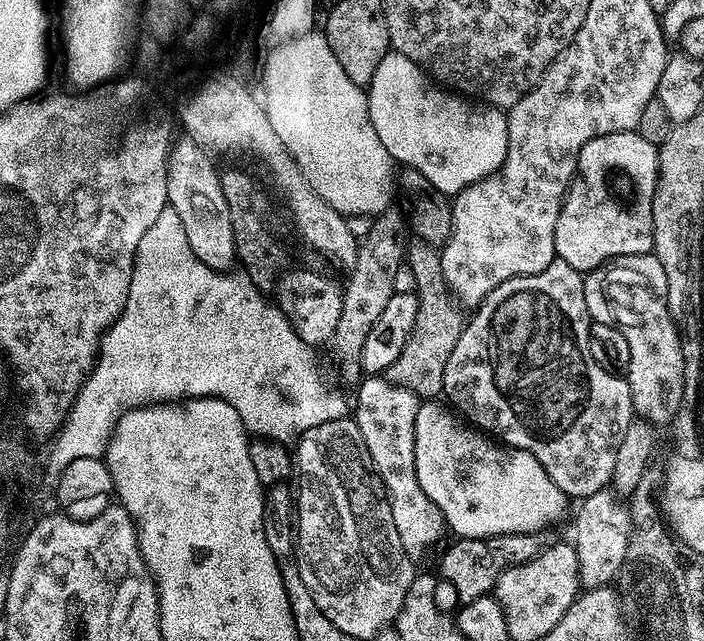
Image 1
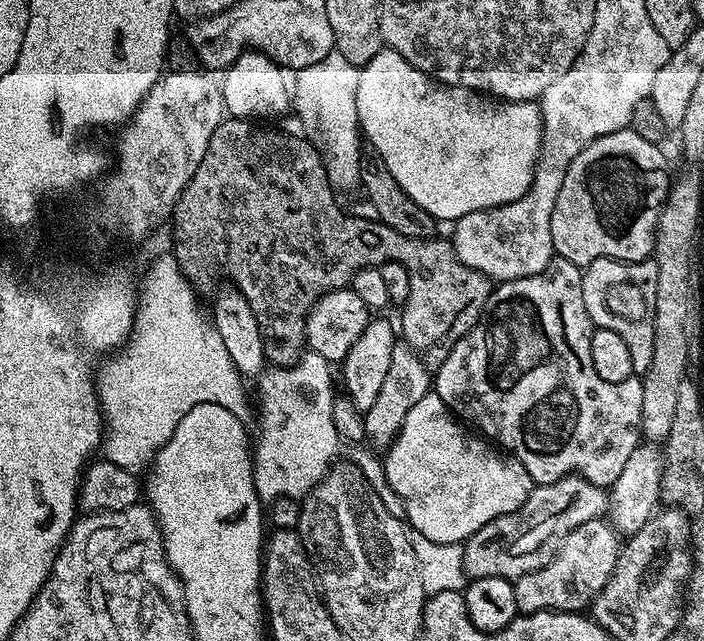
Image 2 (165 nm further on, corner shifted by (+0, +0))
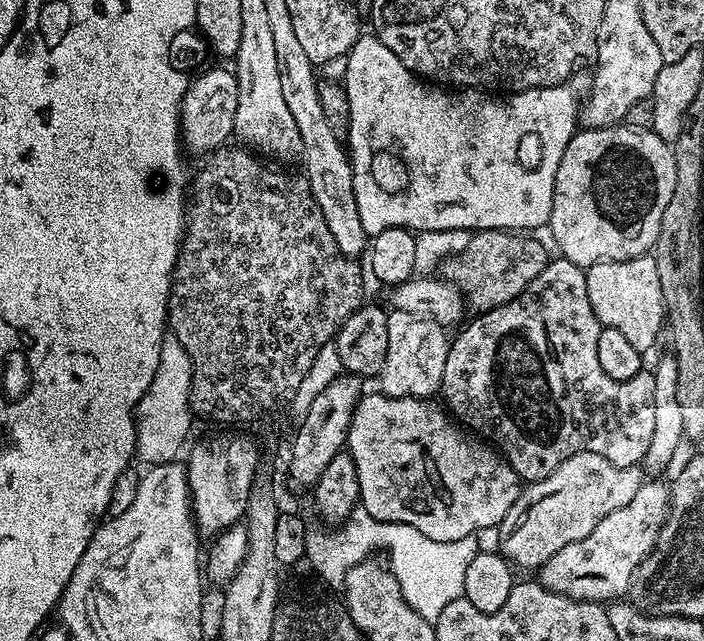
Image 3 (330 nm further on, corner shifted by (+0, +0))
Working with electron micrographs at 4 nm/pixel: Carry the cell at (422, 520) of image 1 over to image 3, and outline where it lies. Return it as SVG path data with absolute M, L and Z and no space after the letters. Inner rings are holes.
M395 310L388 312L386 326L386 362L378 377L379 391L386 396L402 398L432 398L440 392L442 374L446 370L446 354L450 343L445 325L430 318L418 318L418 314L406 314Z

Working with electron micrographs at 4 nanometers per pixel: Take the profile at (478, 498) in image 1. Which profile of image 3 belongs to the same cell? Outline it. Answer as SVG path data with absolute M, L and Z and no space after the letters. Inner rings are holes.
M373 390L369 396L368 393L361 395L360 401L352 410L352 417L348 419L346 451L354 458L354 466L358 470L358 482L360 483L360 504L369 514L382 522L398 522L406 526L414 526L418 530L422 530L422 534L426 534L426 538L434 538L434 542L458 542L458 538L474 536L475 532L483 527L499 526L502 518L506 518L510 506L514 506L514 502L520 497L522 481L495 447L489 446L483 439L462 430L461 425L439 403L437 403L438 405L432 403L436 402L428 398L414 396L394 398L384 395L379 390Z

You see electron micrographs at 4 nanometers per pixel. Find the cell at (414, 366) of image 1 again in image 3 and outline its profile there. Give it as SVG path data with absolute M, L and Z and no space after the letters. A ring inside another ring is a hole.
M499 228L477 231L470 238L466 250L443 261L443 279L451 280L463 292L465 301L471 307L472 304L476 307L477 313L502 306L518 298L518 294L522 294L522 290L526 290L526 286L530 286L530 282L542 274L549 262L550 253L544 249L543 242L532 236L535 235L517 234Z

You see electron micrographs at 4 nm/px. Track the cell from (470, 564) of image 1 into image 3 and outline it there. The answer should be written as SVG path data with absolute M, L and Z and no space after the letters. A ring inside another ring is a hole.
M579 452L570 458L566 458L555 470L546 478L533 480L521 491L520 497L510 506L506 518L498 526L500 529L500 549L505 560L511 562L517 569L532 568L540 569L543 564L562 546L570 546L570 542L578 542L606 518L606 514L614 514L626 502L634 499L634 494L638 494L640 487L646 483L646 472L640 464L634 466L614 466L602 454L593 452Z

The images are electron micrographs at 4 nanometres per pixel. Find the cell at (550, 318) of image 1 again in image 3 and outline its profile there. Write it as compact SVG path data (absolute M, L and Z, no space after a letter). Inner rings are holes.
M563 258L549 259L542 274L538 274L538 278L534 278L534 282L530 282L530 286L526 286L526 290L522 290L522 294L518 294L518 298L497 308L492 308L489 312L473 315L473 317L472 321L469 319L459 329L461 332L454 336L449 343L446 354L446 370L442 374L440 383L440 392L445 400L443 403L446 405L447 411L461 425L467 426L473 433L491 441L502 453L510 467L515 470L521 481L531 482L546 478L562 461L579 452L602 454L602 458L606 458L614 466L634 466L643 461L646 450L650 450L650 438L654 438L654 375L651 371L642 370L629 380L615 380L610 378L610 374L606 374L606 370L602 370L602 365L598 363L598 334L602 326L590 306L590 294L586 294L585 269Z

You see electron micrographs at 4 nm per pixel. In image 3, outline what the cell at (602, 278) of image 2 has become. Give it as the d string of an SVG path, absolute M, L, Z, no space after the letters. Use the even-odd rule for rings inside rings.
M652 254L590 266L586 269L586 294L590 294L590 306L600 325L620 331L633 344L634 350L648 354L656 339L661 339L662 287Z

